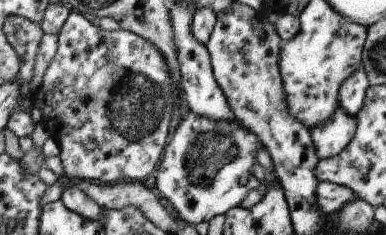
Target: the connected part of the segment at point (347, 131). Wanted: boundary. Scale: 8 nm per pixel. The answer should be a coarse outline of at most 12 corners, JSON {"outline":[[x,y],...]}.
{"outline":[[337,106],[321,127],[308,129],[319,160],[345,149],[355,117]]}

